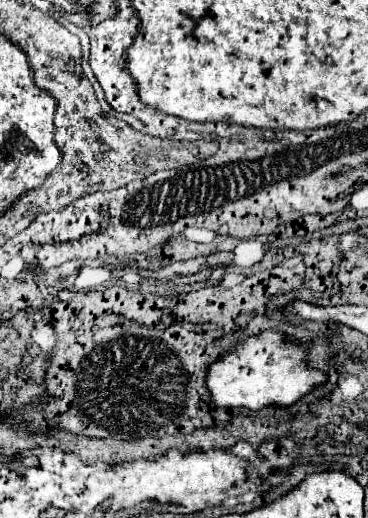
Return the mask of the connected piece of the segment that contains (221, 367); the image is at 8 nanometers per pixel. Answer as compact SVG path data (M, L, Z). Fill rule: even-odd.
M273 329L249 337L233 353L213 363L207 375L211 399L219 407L247 407L253 411L265 405L291 405L323 381L325 375L321 371L305 367L305 349L289 345L283 335Z

